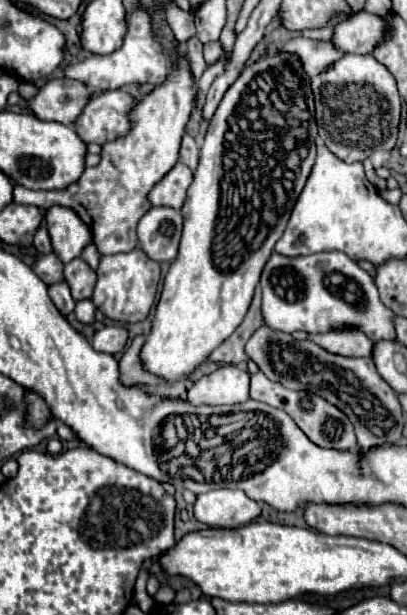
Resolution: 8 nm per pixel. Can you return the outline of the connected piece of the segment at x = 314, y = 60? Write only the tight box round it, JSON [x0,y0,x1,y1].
[276,37,344,77]

